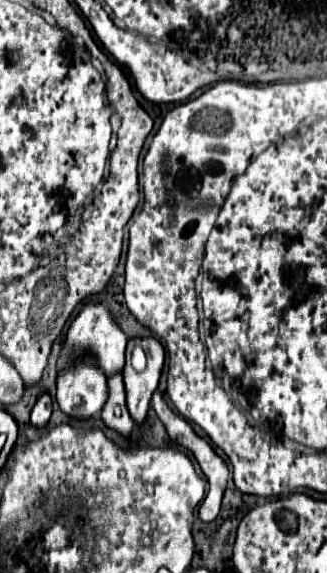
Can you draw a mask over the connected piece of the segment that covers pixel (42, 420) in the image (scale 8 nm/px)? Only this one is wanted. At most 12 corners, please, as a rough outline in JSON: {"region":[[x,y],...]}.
{"region":[[42,392],[32,408],[30,422],[44,426],[52,414],[52,398]]}

